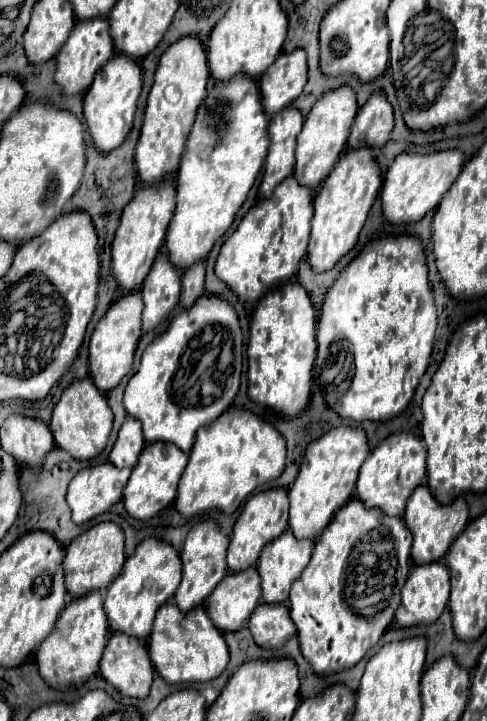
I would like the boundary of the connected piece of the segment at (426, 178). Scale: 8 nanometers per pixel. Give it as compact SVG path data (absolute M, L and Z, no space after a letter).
M439 151L429 155L413 155L413 153L397 155L393 165L387 169L381 187L385 221L399 225L399 223L415 223L423 219L425 213L433 211L439 205L441 197L449 191L461 169L463 169L461 151Z

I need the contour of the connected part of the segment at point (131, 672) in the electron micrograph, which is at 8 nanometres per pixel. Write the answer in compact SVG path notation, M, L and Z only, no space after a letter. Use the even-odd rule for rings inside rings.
M115 633L109 637L107 647L103 651L99 671L107 683L111 683L121 695L125 697L135 697L135 699L145 699L151 689L153 681L153 665L147 655L147 647L141 639L125 635L125 633Z

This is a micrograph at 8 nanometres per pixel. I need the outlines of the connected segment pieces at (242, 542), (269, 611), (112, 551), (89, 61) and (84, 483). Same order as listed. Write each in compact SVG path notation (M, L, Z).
M267 489L255 493L243 507L231 535L231 547L227 551L227 567L231 573L245 571L247 567L253 567L267 543L277 539L283 531L287 531L287 511L289 511L289 499L285 489Z
M259 605L249 619L249 631L263 649L279 649L295 635L295 623L285 605Z
M99 523L71 541L67 547L67 555L63 559L65 571L65 587L73 597L83 597L89 591L105 589L123 569L125 563L125 537L119 525L115 523Z
M105 17L85 19L77 21L71 37L63 45L63 49L57 55L57 71L55 71L55 83L61 87L61 93L65 97L83 93L93 83L95 73L113 57L113 41L109 35L109 23Z
M113 463L81 469L67 491L73 521L87 523L89 519L109 511L111 505L121 501L129 475L131 469L117 469Z

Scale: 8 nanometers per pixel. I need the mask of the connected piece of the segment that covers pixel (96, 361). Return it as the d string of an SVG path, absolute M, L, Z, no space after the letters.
M139 293L125 295L111 305L111 309L103 315L103 319L97 323L97 327L91 335L91 341L89 341L89 373L91 373L93 383L103 393L117 387L119 381L133 367L133 355L135 355L135 349L137 349L137 341L141 337L141 311L143 311L143 301L139 299Z

